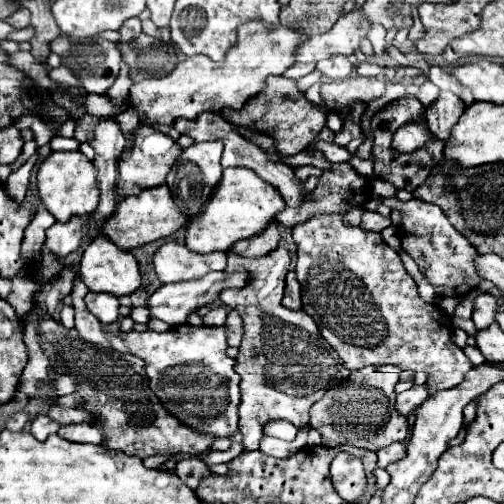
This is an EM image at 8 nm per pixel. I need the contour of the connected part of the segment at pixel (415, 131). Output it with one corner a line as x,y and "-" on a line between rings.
408,123
404,127
400,127
396,133
394,133
394,139
392,139
392,147
400,153
412,153
416,149
420,149
426,141
428,141
428,133
418,125
418,123

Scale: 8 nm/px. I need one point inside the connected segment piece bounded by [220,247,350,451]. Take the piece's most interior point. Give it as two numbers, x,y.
285,365

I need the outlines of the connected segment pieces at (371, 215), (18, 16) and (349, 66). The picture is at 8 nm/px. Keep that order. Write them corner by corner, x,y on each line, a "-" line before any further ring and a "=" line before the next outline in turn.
364,211
364,213
362,213
362,223
360,223
360,227
362,227
364,231
376,231
376,233
380,233
382,229
386,229
386,227
390,227
390,225
392,225
392,221
390,221
388,217
380,215
378,211
=
20,7
18,11
14,11
8,19
6,19
8,25
12,25
14,29
22,29
22,27
28,27
30,25
30,11
=
334,55
334,57
330,57
330,59
324,59
324,61
320,61
318,65
318,71
326,77
326,79
330,79
330,81
338,81
338,79
346,79
346,77
350,77
352,75
352,71
354,71
354,63
348,59
348,57
338,57
338,55

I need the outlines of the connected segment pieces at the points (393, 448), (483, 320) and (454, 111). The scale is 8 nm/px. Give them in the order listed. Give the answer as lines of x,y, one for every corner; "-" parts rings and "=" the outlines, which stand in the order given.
392,443
384,449
378,451
378,467
388,467
390,463
402,459
402,455
406,453
406,445
404,443
=
480,293
474,299
474,313
472,313
472,321
476,323
476,329
482,331
482,329
490,327
494,323
496,311
498,311
496,299
490,293
=
440,91
438,99
430,107
426,107
426,119
432,135
436,139
448,139
452,127
458,123
464,109
466,103
458,95
450,91

